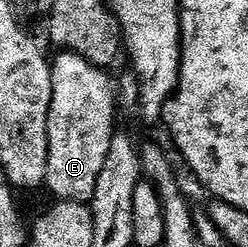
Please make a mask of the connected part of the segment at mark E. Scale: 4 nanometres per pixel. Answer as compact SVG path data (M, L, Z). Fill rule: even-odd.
M58 52L52 58L53 94L49 108L49 158L45 185L54 193L54 198L63 201L92 202L95 185L99 183L99 171L107 163L107 151L111 151L111 139L115 132L113 116L119 110L119 101L115 96L115 81L108 77L100 65L93 65L77 53Z

